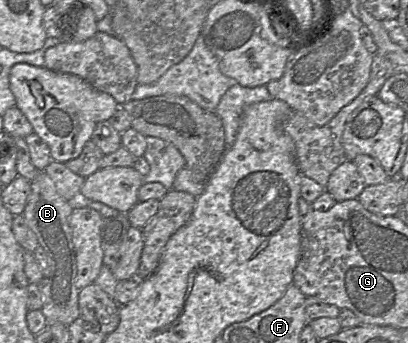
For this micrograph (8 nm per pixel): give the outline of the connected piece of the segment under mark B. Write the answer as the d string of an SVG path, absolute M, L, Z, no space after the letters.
M40 171L31 180L30 188L30 194L22 215L28 227L35 234L39 246L43 248L50 259L50 276L44 278L41 285L43 294L41 310L46 317L47 326L56 322L69 326L80 317L78 303L80 289L75 284L77 266L69 224L72 207L67 200L60 196L52 180L44 171Z

